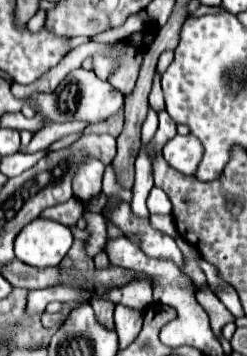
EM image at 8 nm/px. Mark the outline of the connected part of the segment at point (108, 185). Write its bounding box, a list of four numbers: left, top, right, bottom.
[102,165,132,203]

